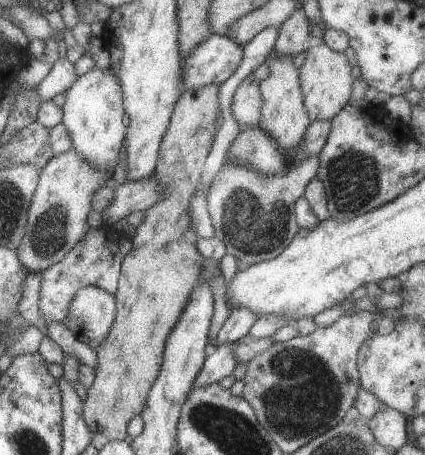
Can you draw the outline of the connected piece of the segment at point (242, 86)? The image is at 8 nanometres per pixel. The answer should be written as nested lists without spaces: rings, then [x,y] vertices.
[[[252,72],[239,84],[232,96],[231,112],[239,128],[259,125],[262,101],[258,82]]]

